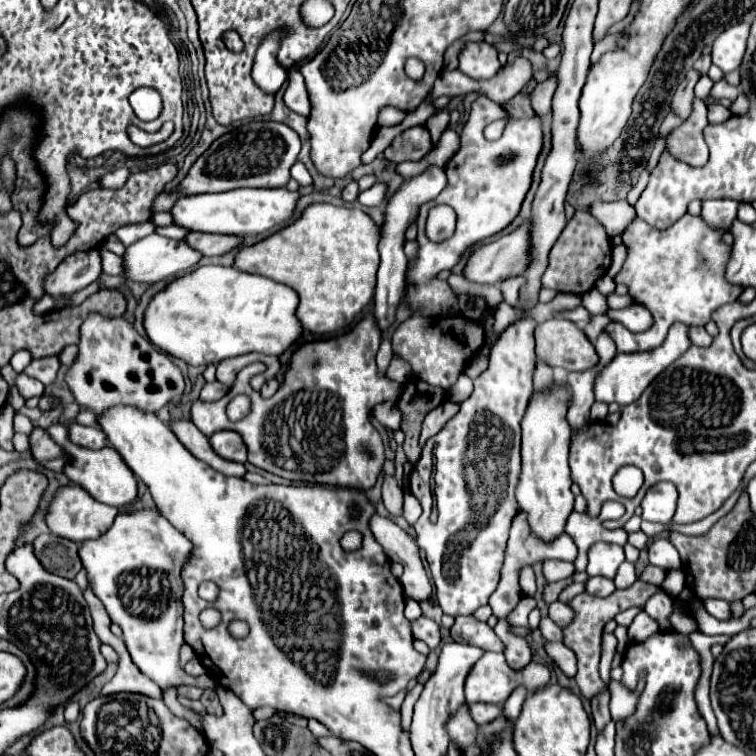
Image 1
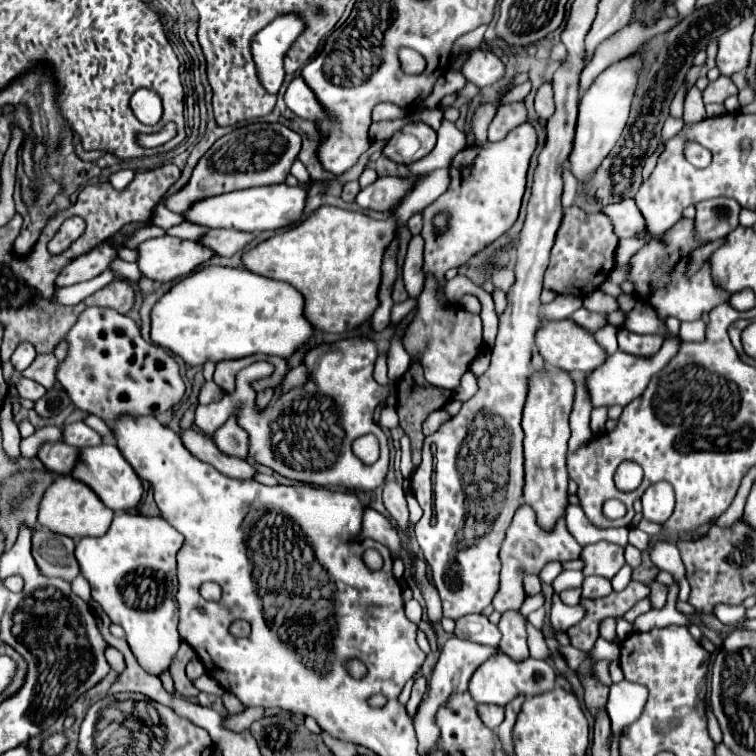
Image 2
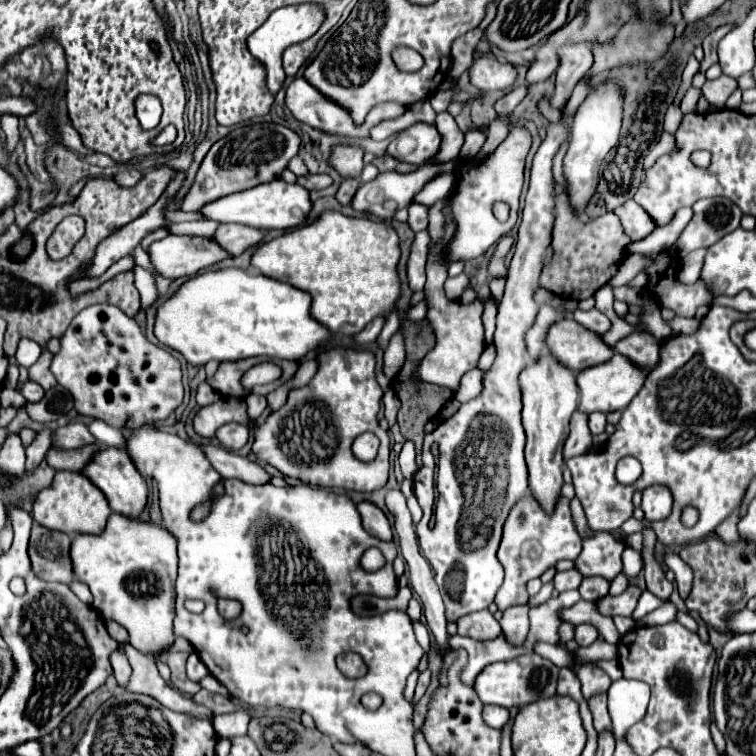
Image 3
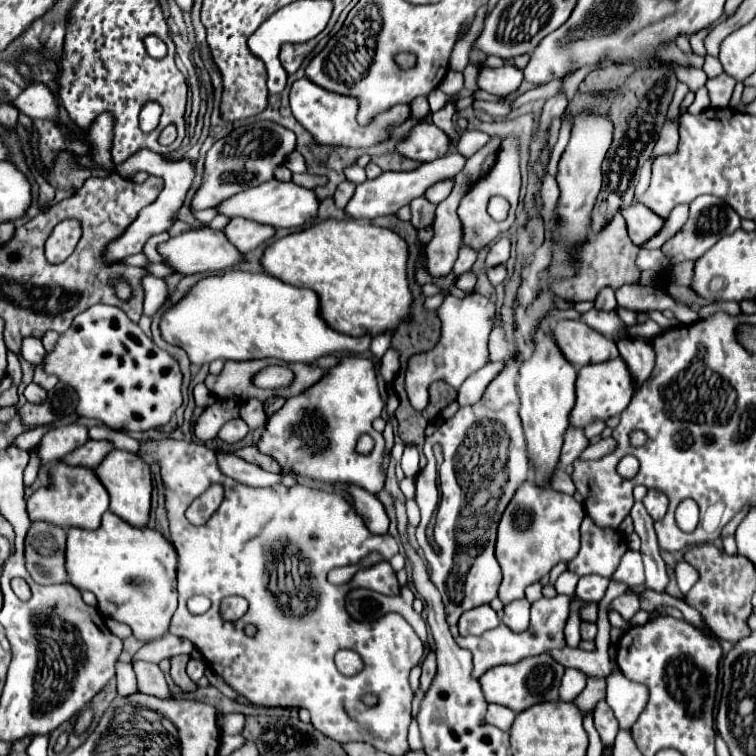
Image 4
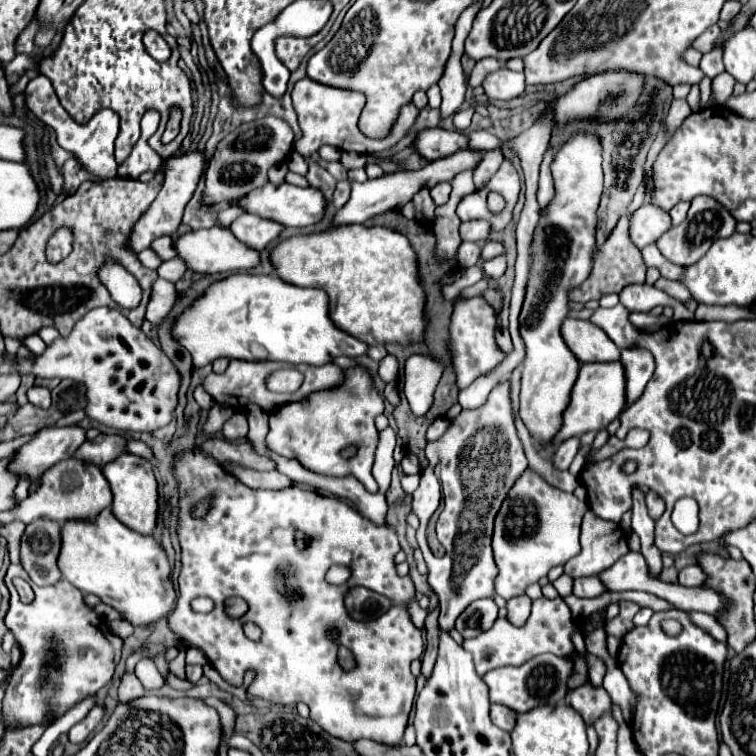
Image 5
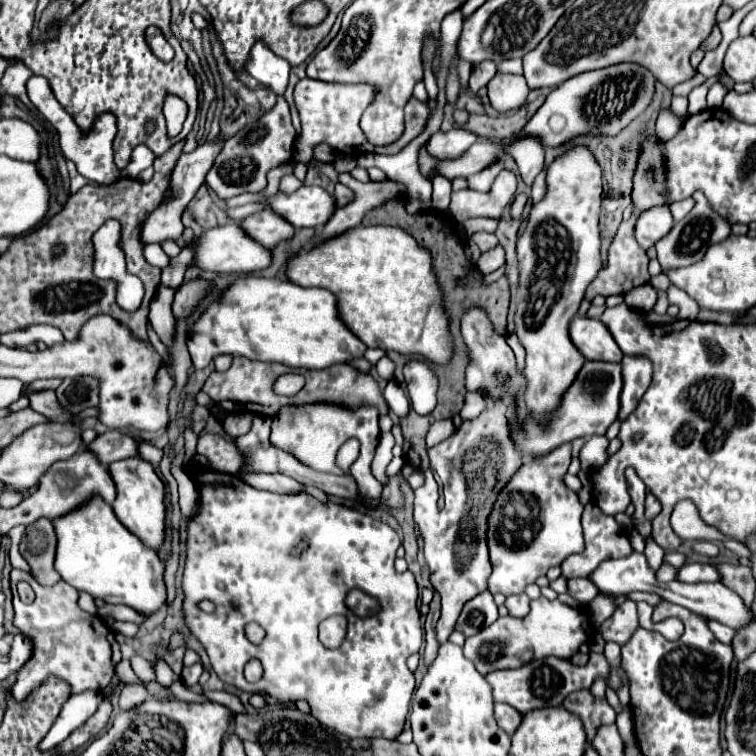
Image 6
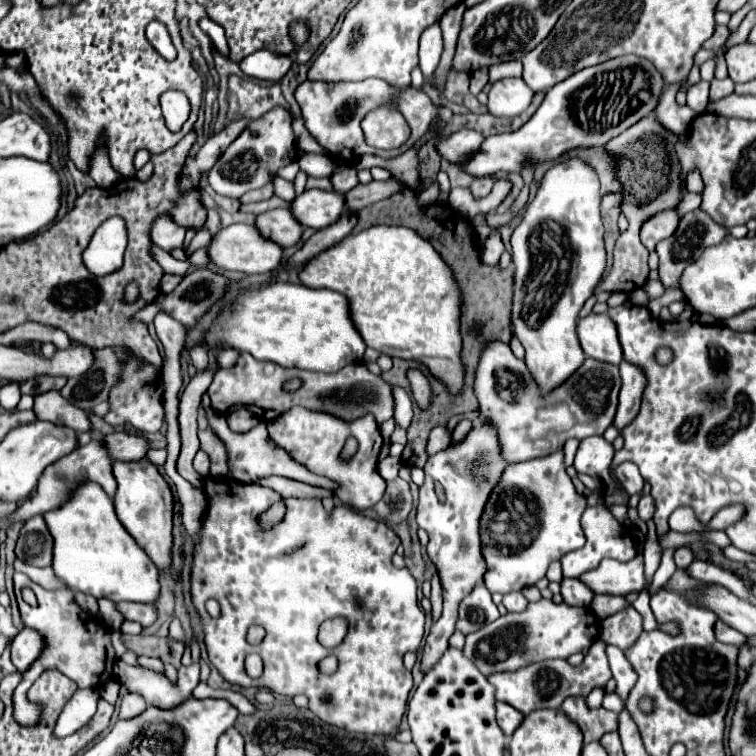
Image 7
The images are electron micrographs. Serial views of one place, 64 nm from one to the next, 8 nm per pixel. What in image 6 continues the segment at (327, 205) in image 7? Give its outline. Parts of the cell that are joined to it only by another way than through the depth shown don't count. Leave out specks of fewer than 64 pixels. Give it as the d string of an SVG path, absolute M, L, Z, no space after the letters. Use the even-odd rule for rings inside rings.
M300 186L294 194L286 196L282 192L272 198L264 198L272 210L290 220L296 228L316 228L324 226L336 212L336 198L330 196L320 186Z

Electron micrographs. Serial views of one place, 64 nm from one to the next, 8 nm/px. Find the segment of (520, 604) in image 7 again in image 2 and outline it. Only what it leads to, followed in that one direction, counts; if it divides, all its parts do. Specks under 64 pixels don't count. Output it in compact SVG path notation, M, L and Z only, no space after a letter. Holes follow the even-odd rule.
M512 610L512 612L504 612L498 628L502 632L502 642L500 648L504 650L506 656L514 658L514 660L522 660L528 656L528 632L526 632L526 618L520 614L520 610Z

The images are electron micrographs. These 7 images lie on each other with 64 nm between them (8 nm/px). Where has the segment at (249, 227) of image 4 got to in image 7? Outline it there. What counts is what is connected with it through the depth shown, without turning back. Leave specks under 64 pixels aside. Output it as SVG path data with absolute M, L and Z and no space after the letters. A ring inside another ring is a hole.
M276 208L260 214L256 226L264 236L284 246L296 246L304 232L304 226L294 218L290 210L284 208Z

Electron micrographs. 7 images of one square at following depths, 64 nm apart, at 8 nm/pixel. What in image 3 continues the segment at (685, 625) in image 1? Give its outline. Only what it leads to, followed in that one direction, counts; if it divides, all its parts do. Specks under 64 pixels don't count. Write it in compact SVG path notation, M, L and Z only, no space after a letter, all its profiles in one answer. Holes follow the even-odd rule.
M668 602L668 604L664 604L664 606L656 608L654 612L646 614L646 616L638 622L638 626L656 626L656 624L672 622L672 620L676 620L676 612L678 612L676 606L674 606L672 602Z

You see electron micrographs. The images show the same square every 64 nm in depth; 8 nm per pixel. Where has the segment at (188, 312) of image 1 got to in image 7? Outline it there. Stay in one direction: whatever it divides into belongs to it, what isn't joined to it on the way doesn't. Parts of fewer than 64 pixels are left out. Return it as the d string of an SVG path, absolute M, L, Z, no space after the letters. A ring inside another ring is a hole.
M278 280L268 286L244 292L232 304L230 310L222 312L216 330L210 330L206 342L210 350L236 348L240 352L250 352L252 356L256 356L256 360L270 360L284 368L300 368L300 370L326 372L326 374L340 372L340 368L352 362L360 362L366 350L366 344L350 318L348 298L344 298L340 292L334 290L312 290L304 284L278 282ZM194 346L190 350L190 358L192 358L192 364L196 370L204 370L208 366L208 352L206 352L206 346Z

